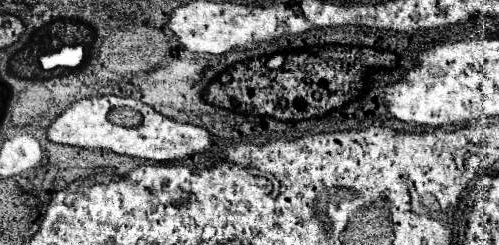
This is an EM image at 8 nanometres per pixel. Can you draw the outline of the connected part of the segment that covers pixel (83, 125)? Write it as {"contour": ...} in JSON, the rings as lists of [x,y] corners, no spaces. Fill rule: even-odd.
{"contour":[[[99,96],[99,98],[85,98],[69,108],[63,110],[63,114],[49,126],[47,138],[51,142],[67,144],[67,146],[79,146],[79,148],[99,148],[99,150],[111,150],[117,154],[127,154],[135,158],[145,158],[145,160],[157,160],[157,162],[167,162],[167,160],[177,160],[177,158],[187,158],[193,154],[205,154],[215,146],[213,134],[209,134],[201,126],[177,122],[173,118],[167,118],[153,110],[149,104],[135,100],[135,98],[119,98],[119,96]],[[113,108],[133,108],[137,110],[143,120],[135,128],[125,128],[117,126],[109,120],[109,112]]]}

